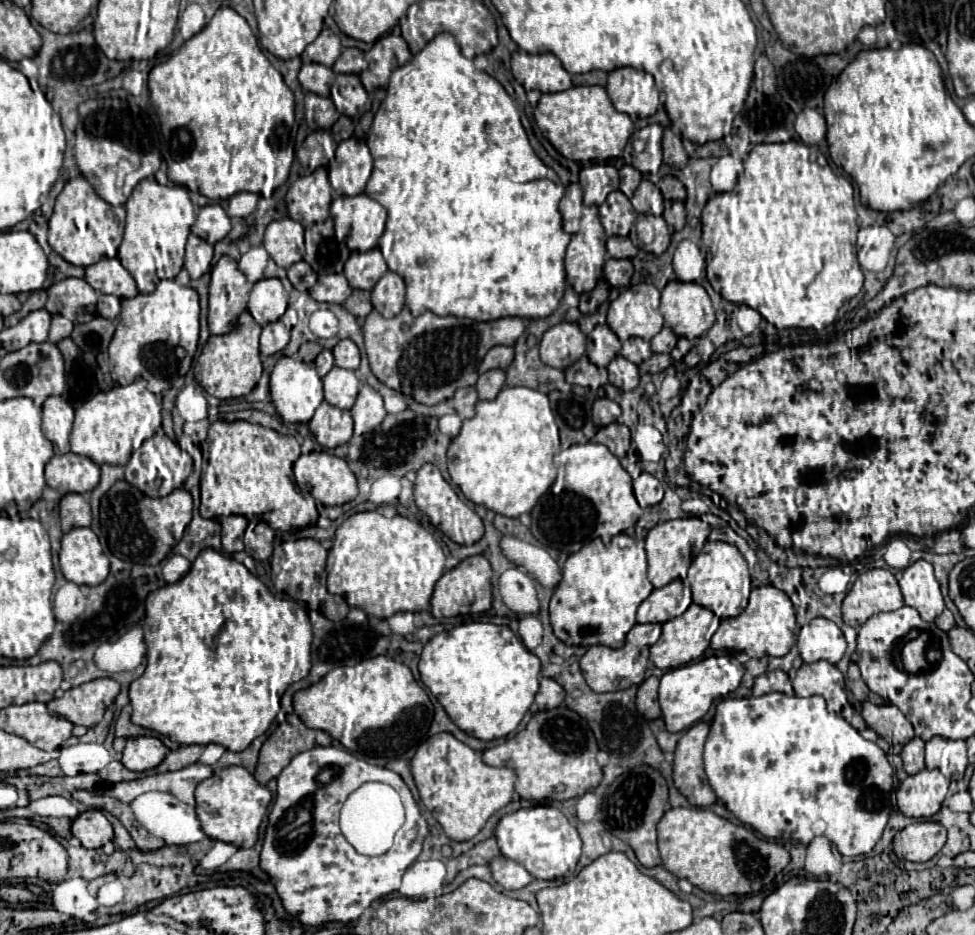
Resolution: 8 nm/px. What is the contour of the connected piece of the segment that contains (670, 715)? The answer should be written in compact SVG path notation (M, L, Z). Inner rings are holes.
M713 655L695 661L691 665L669 669L661 677L659 685L659 705L667 731L677 733L689 729L707 713L707 709L713 705L715 699L733 693L739 687L741 677L743 677L743 665L733 655Z

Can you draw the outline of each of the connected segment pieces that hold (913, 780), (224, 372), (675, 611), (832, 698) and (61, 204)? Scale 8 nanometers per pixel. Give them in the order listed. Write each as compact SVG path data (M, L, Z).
M923 769L899 785L897 807L905 817L929 819L941 809L947 789L949 781L941 775L939 769Z
M245 311L235 327L225 335L211 335L205 343L197 365L195 365L195 379L199 385L213 397L219 399L231 399L247 395L263 373L263 363L259 349L261 325L251 317L249 311Z
M675 579L661 589L653 589L653 593L639 605L636 621L642 624L665 623L682 615L692 602L690 588L684 586L681 579Z
M817 661L809 665L803 663L793 679L793 689L797 697L825 697L827 709L831 713L841 713L841 709L847 705L843 675L835 665L827 661Z
M79 175L65 183L63 191L55 201L55 209L49 219L49 245L65 261L79 267L89 267L97 263L101 257L117 255L117 249L123 239L123 227L125 227L125 209L111 207L109 203L105 203L91 189L87 179Z

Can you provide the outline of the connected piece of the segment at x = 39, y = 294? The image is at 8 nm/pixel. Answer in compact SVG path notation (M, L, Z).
M43 289L41 291L33 291L31 297L23 305L23 315L31 313L31 311L37 311L37 309L43 309L45 301L47 301L47 291L43 291Z

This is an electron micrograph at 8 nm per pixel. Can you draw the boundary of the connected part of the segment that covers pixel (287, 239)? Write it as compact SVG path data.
M291 217L271 221L265 229L263 247L279 267L291 267L293 263L301 261L305 253L303 225L299 225Z

